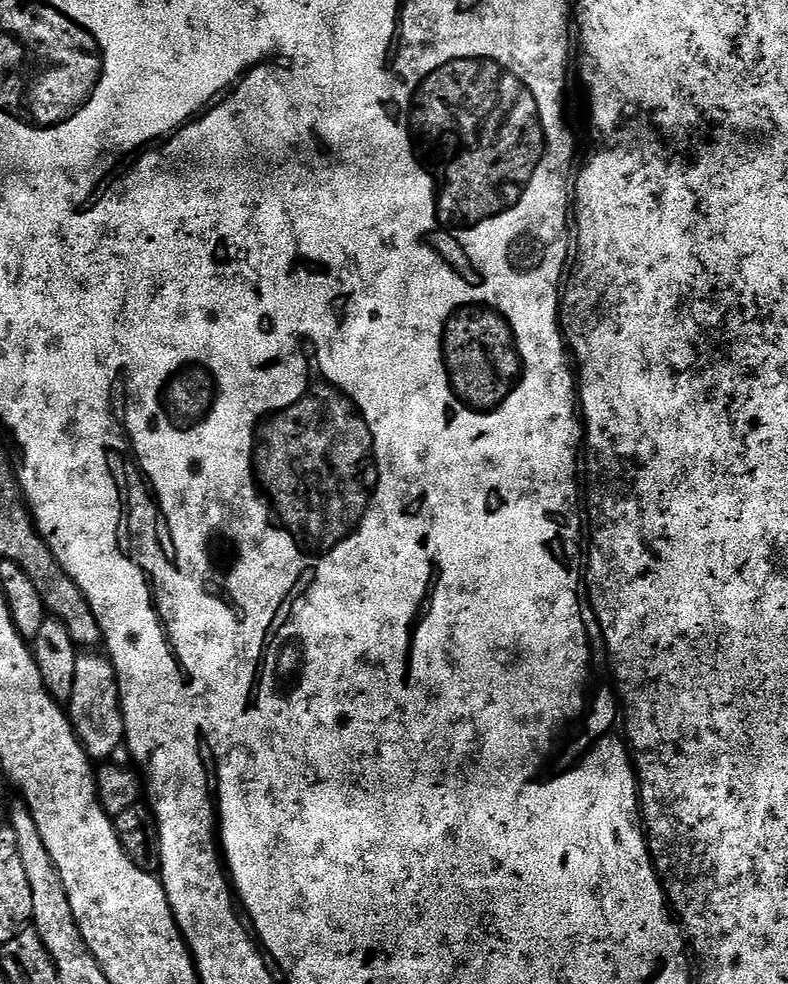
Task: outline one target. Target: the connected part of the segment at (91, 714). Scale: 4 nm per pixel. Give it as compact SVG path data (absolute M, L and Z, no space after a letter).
M88 650L83 654L77 655L76 665L74 666L74 694L68 699L66 711L68 719L72 722L72 729L76 731L76 737L80 740L80 745L84 747L89 757L96 762L104 762L116 751L121 751L124 739L124 711L120 708L120 680L116 677L116 667L107 655L101 656L95 651Z

